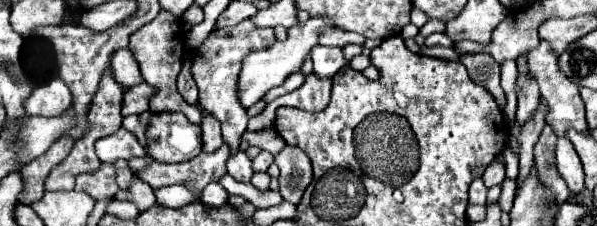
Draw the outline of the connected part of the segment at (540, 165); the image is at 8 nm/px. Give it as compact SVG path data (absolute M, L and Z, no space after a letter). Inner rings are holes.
M545 126L535 144L535 168L539 172L539 180L557 194L557 204L559 204L567 200L569 188L565 186L565 180L557 174L557 166L553 162L555 142L557 142L557 136L553 134L553 128Z

